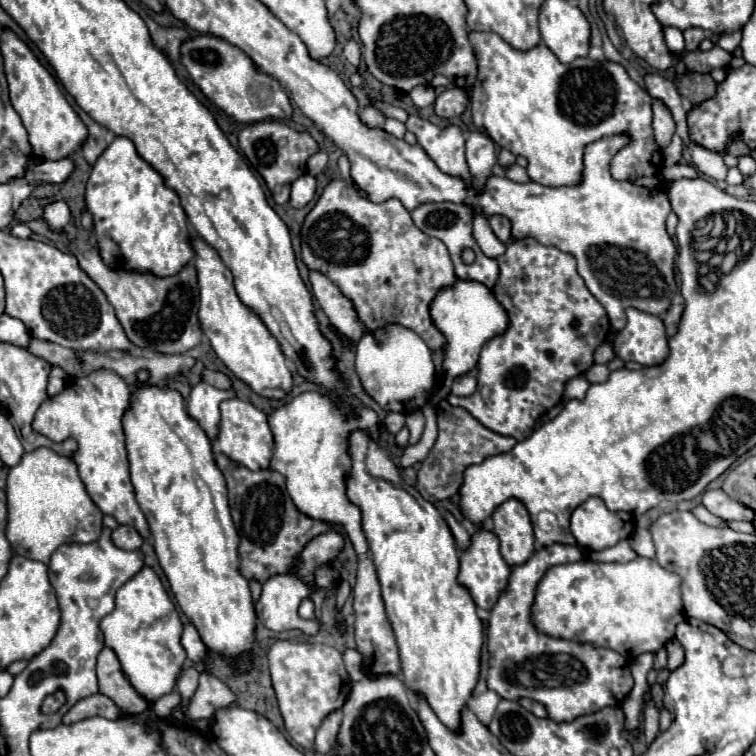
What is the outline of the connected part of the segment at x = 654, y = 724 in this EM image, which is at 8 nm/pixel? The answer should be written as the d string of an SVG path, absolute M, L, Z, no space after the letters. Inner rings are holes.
M649 698L645 702L645 708L643 708L643 716L645 716L645 738L647 742L651 744L651 740L657 736L659 732L659 708L655 706L653 698Z

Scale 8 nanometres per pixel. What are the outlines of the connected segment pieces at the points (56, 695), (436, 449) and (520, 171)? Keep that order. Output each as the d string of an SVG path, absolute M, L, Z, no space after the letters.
M57 690L57 692L53 692L51 696L45 698L45 702L41 706L41 712L45 712L45 714L57 712L61 708L61 704L65 704L65 694L61 690Z
M443 400L437 406L437 424L439 424L437 442L431 448L429 456L423 460L423 466L417 476L417 490L421 492L421 496L425 500L431 500L431 502L445 500L445 498L451 498L453 494L457 494L457 490L463 484L463 472L469 466L481 464L487 456L497 456L497 454L509 452L517 444L515 438L501 436L501 434L485 428L467 410L453 408L451 404L447 404L447 400Z
M513 164L513 166L507 166L507 168L501 168L501 172L509 178L509 180L515 180L515 182L529 182L531 178L527 176L527 170Z

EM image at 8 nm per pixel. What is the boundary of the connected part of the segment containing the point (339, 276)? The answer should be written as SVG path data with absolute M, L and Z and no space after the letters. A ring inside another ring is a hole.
M333 180L325 186L321 198L303 222L301 256L309 270L325 274L341 290L341 294L351 300L359 316L359 322L363 324L363 330L367 334L383 330L391 324L399 324L413 330L427 344L431 354L443 354L447 340L433 324L429 310L437 292L457 282L455 268L445 244L415 228L409 212L403 208L399 200L375 204L367 198L361 198L351 184L343 180Z

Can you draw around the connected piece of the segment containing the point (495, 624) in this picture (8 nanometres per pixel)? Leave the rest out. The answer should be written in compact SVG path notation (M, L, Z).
M553 544L535 552L525 564L513 566L507 588L491 608L487 626L487 688L505 700L531 698L543 704L549 718L555 722L573 722L579 716L599 712L607 706L619 706L627 692L633 688L629 662L617 652L595 648L591 644L555 640L551 636L539 634L529 620L535 586L545 570L553 564L577 562L581 558L581 548Z

